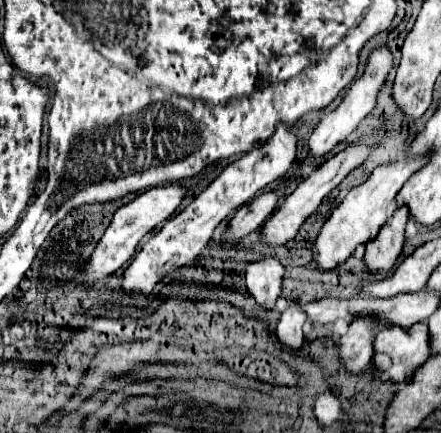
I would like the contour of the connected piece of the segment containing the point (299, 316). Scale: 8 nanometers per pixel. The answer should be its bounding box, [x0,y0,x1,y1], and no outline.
[275,299,307,349]

